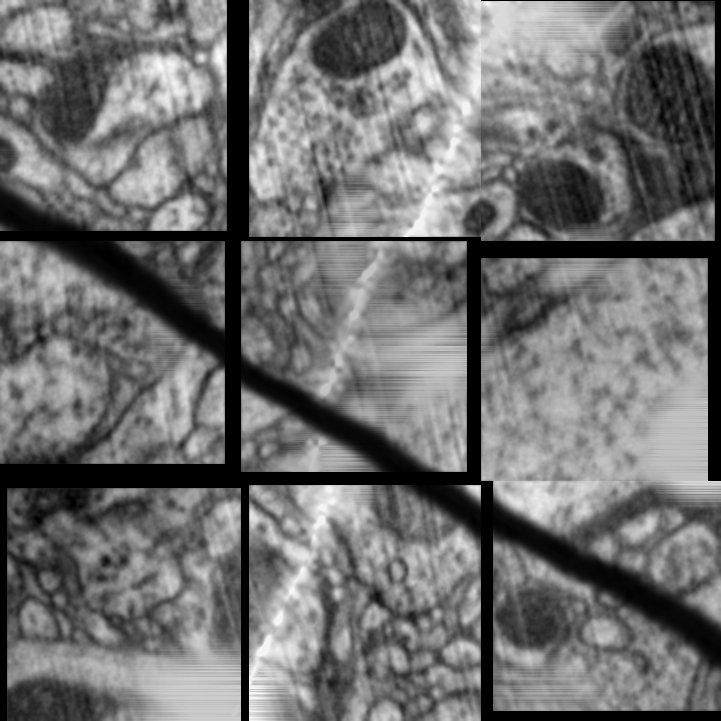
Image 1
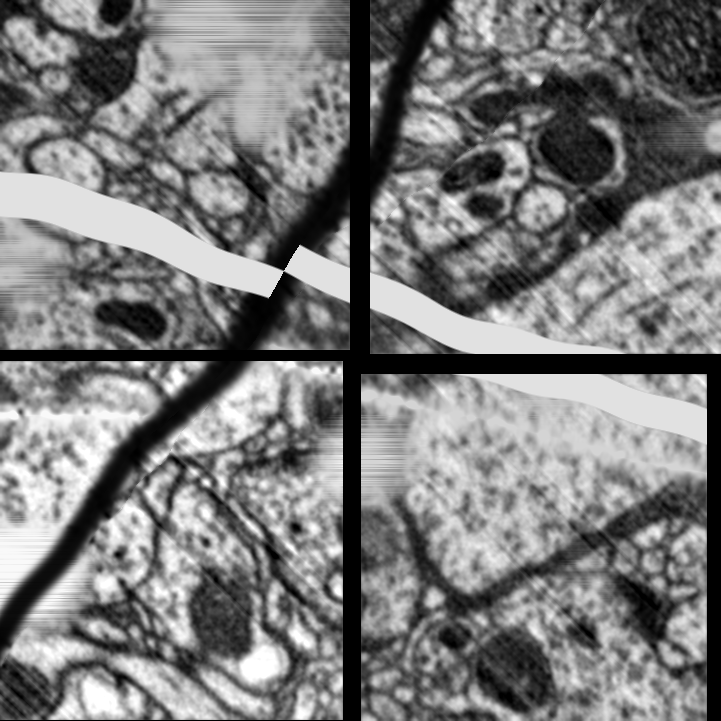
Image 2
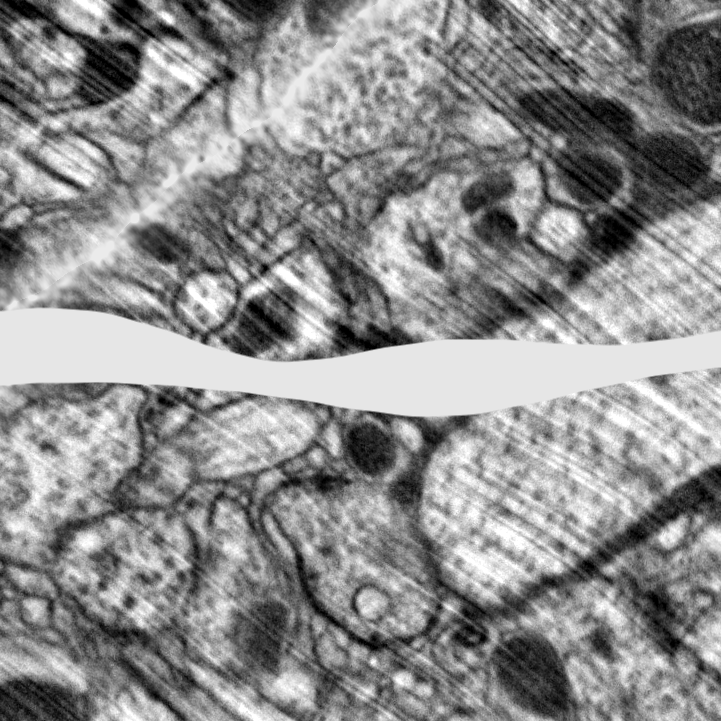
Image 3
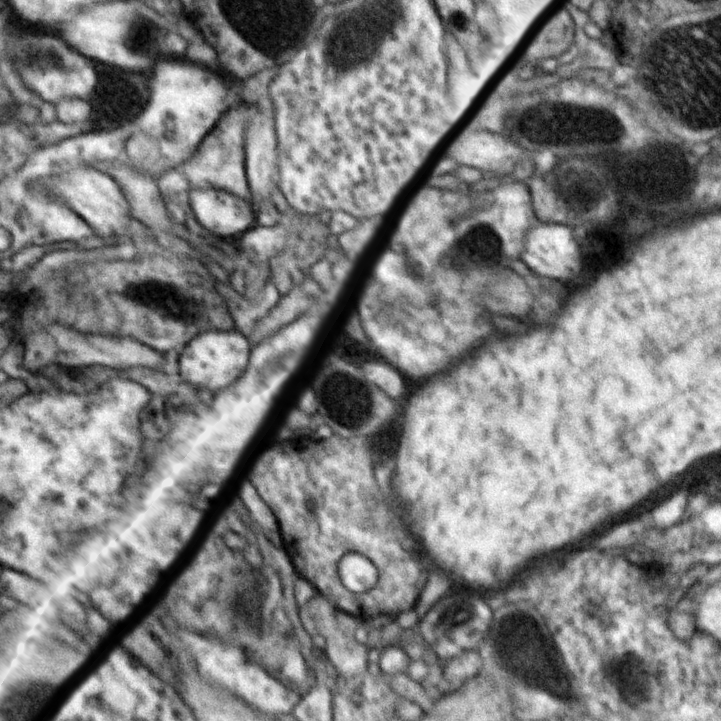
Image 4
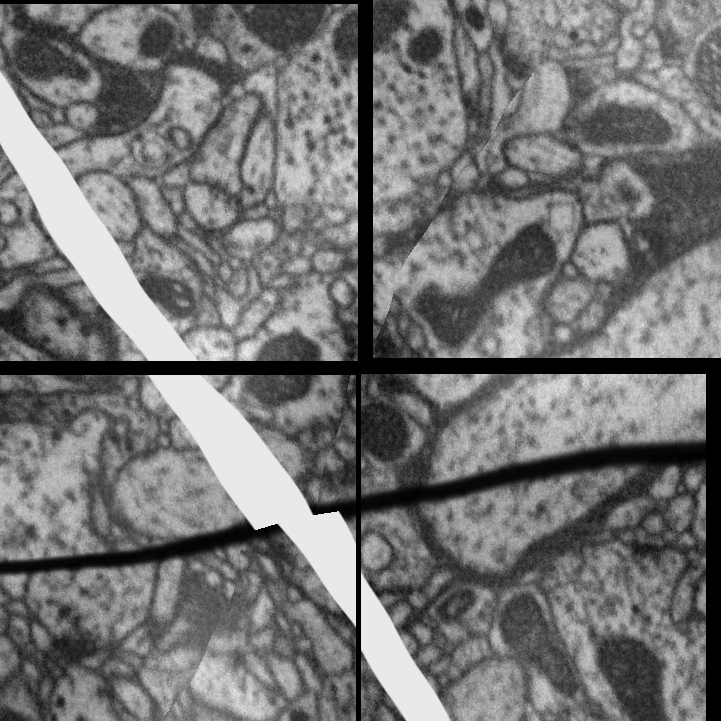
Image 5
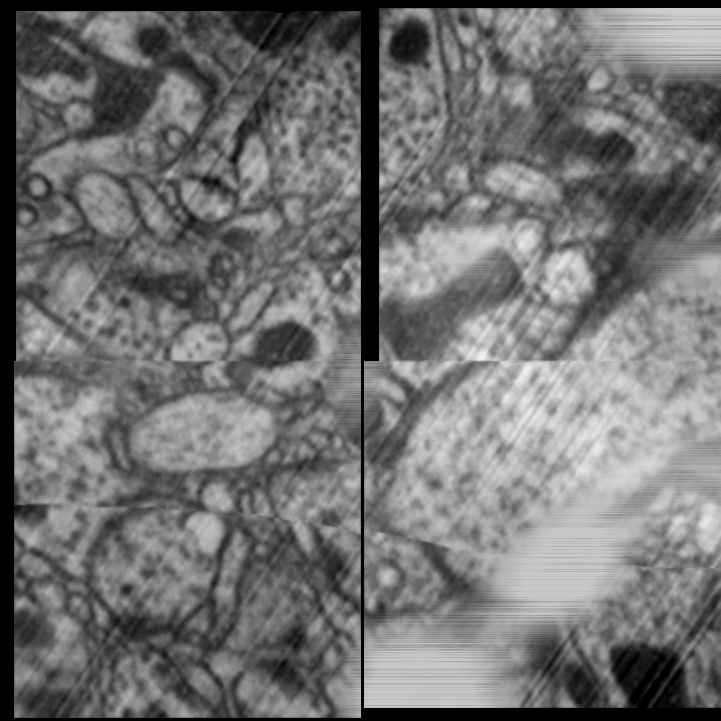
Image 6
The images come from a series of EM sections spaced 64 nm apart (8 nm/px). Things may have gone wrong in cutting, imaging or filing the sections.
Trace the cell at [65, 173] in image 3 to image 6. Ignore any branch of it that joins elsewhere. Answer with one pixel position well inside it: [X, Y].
[110, 205]

